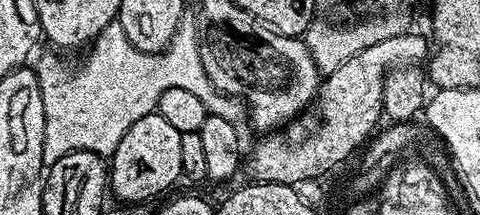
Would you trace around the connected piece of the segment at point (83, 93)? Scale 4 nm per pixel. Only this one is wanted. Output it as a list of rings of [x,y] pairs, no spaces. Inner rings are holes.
[[[115,20],[96,36],[88,51],[88,58],[85,59],[84,65],[78,66],[77,69],[71,69],[60,58],[63,56],[56,51],[42,54],[40,62],[35,62],[36,78],[42,91],[45,166],[50,167],[58,159],[62,159],[62,155],[74,151],[90,151],[105,159],[111,158],[118,143],[122,143],[122,135],[126,135],[126,131],[130,131],[130,127],[134,127],[138,119],[157,112],[163,93],[170,91],[170,87],[182,87],[182,91],[190,91],[198,99],[202,99],[208,114],[218,119],[226,119],[226,123],[234,127],[240,142],[248,141],[248,133],[250,134],[248,107],[239,97],[232,97],[228,93],[218,91],[218,87],[210,83],[210,75],[206,75],[206,67],[202,67],[200,38],[195,20],[181,21],[174,39],[170,39],[170,43],[161,53],[138,51],[138,47],[134,47],[134,43],[130,43],[130,39],[126,39],[126,35],[120,30],[119,20]]]

